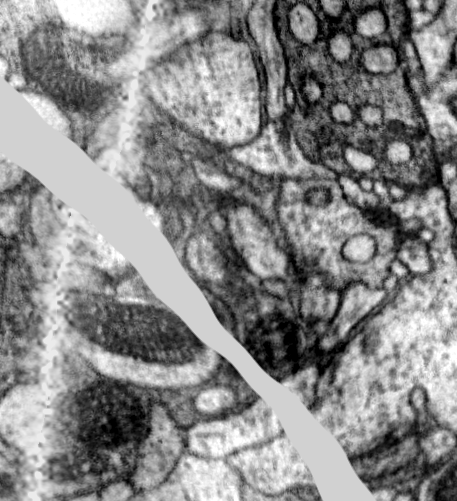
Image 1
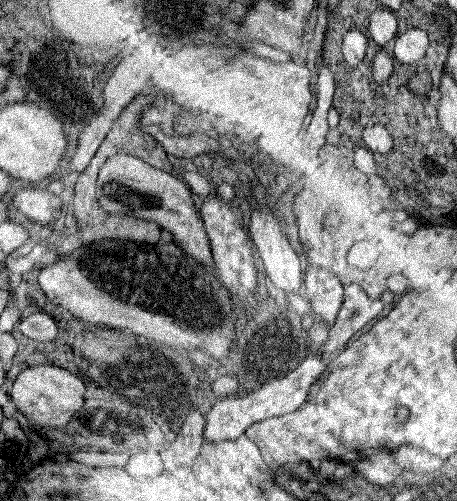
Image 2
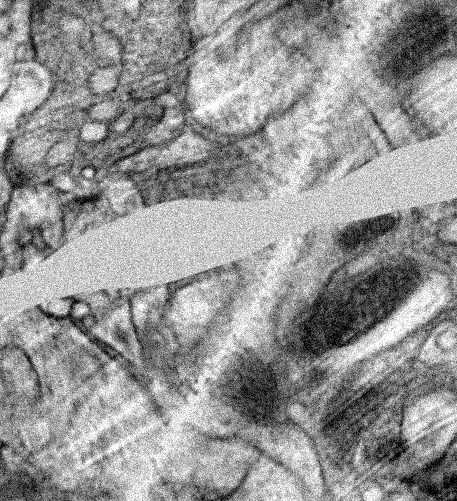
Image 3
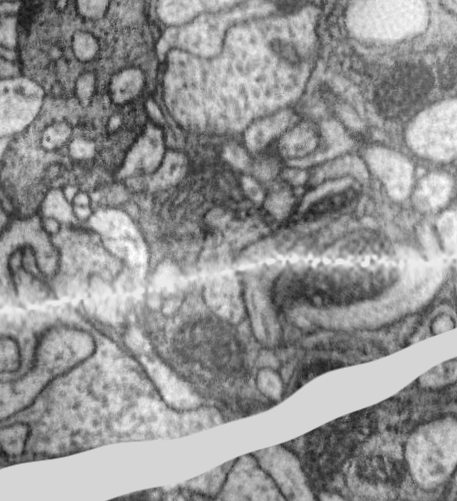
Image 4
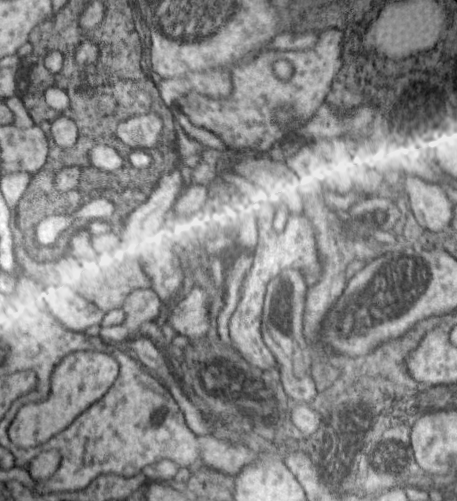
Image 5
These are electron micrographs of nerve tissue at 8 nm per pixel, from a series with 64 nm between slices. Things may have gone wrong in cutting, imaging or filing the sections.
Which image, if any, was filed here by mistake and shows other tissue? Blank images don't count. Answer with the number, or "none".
none

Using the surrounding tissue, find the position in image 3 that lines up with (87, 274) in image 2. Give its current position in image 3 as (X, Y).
(400, 295)

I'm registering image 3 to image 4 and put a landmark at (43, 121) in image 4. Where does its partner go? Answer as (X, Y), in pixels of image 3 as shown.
(54, 105)

